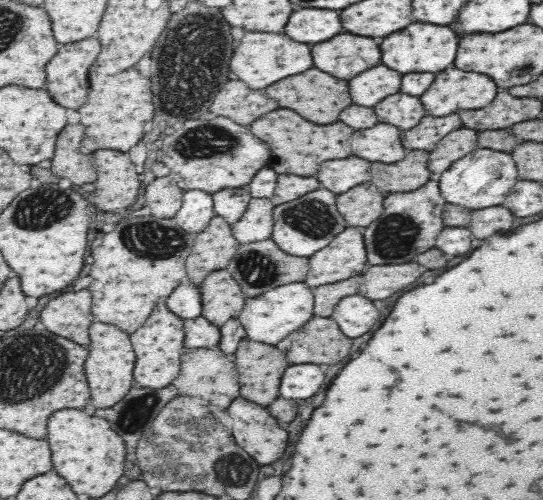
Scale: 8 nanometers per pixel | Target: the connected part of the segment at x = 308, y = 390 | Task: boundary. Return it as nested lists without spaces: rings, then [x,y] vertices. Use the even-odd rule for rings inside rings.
[[[291,365],[281,379],[281,395],[285,399],[309,399],[313,397],[325,381],[319,365]]]

